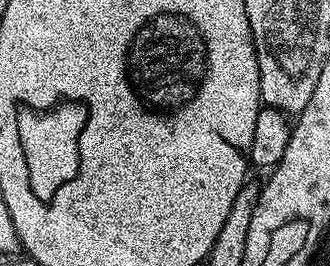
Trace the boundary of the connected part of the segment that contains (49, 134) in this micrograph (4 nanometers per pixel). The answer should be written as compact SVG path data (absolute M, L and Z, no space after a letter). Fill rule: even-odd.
M62 102L50 110L21 109L16 119L18 120L18 140L22 144L26 172L30 176L30 188L42 192L45 199L51 200L60 185L70 181L76 175L77 168L80 167L80 133L84 122L88 119L87 109L78 102Z

